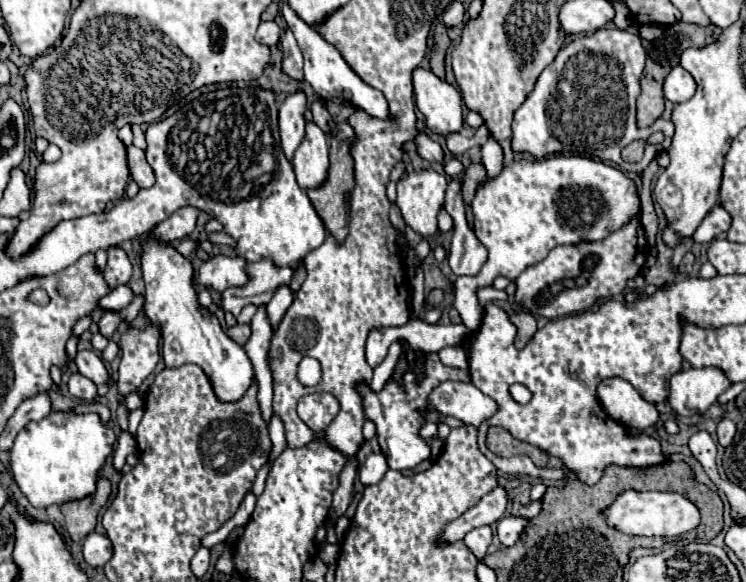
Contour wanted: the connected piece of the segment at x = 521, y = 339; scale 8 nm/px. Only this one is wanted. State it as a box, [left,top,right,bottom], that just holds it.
[514,313,538,349]

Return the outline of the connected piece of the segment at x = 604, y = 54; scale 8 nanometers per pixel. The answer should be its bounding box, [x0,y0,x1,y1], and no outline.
[512,29,675,173]

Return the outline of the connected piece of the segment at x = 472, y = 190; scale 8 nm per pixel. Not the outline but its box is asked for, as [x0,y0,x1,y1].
[462,163,486,228]

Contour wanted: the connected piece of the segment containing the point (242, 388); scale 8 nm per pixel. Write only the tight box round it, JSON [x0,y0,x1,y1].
[142,233,254,403]

